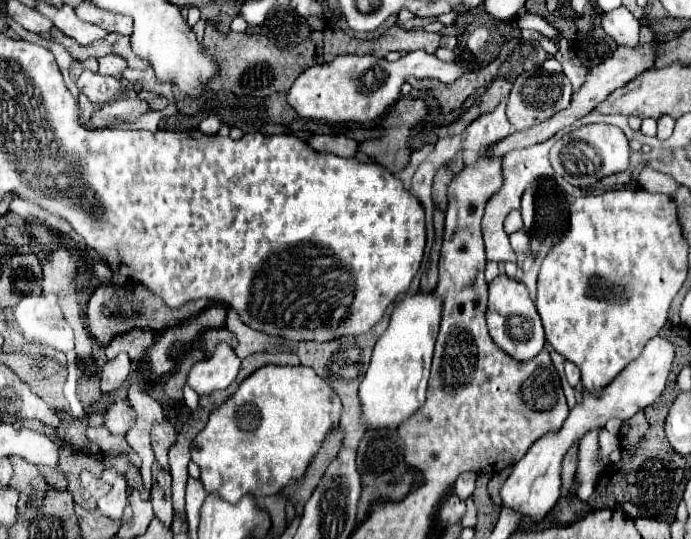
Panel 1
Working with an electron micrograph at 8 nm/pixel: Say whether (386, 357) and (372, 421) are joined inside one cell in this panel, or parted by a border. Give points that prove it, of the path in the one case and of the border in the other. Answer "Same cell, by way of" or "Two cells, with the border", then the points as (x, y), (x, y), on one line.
Same cell, by way of (380, 388)

